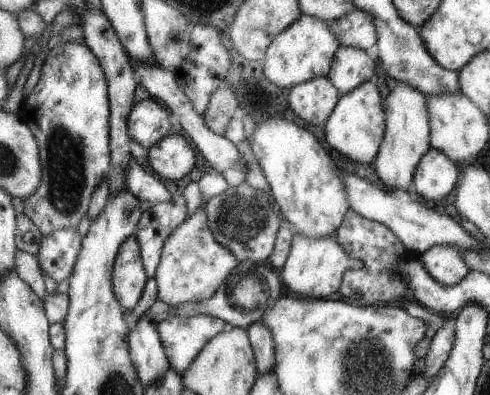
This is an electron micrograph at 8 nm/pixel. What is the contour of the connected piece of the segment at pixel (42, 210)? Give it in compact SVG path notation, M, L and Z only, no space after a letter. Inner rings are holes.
M67 43L53 47L42 61L37 83L21 105L22 119L34 135L40 159L40 180L35 191L22 199L22 213L37 226L42 238L55 230L75 228L86 214L93 189L109 172L110 109L107 82L98 59L86 45Z

